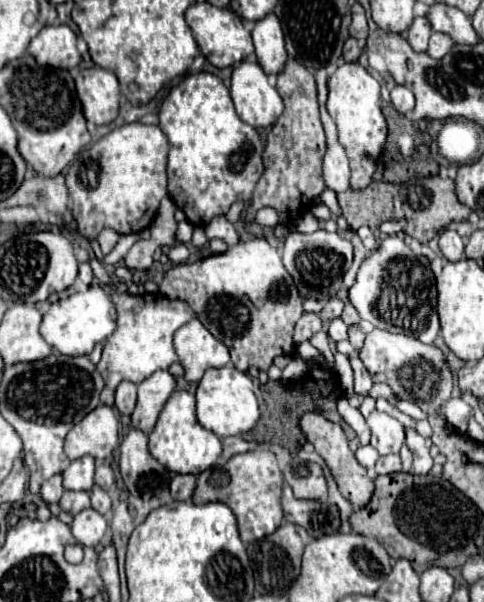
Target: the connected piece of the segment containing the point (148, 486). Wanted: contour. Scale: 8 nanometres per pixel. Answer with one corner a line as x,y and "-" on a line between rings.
131,430
121,442
119,470
127,490
141,498
151,498
169,488
171,472
161,466
147,448
147,436
141,430

